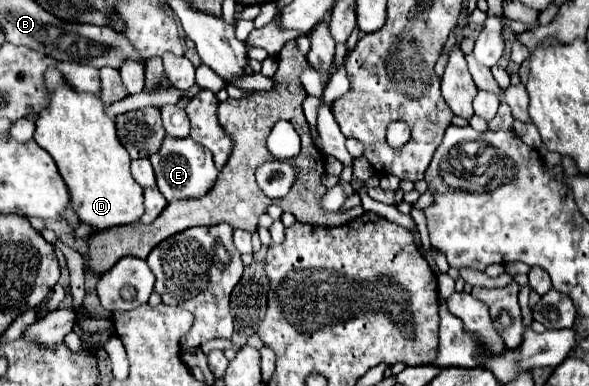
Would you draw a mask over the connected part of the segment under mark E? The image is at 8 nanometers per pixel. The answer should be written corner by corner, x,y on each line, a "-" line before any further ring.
170,137
164,139
164,145
160,147
160,153
154,153
150,157
150,163
156,171
158,189
168,201
180,201
180,199
192,199
192,197
204,197
216,183
218,169
214,167
212,155
202,145
196,145
190,137
182,141
172,141

